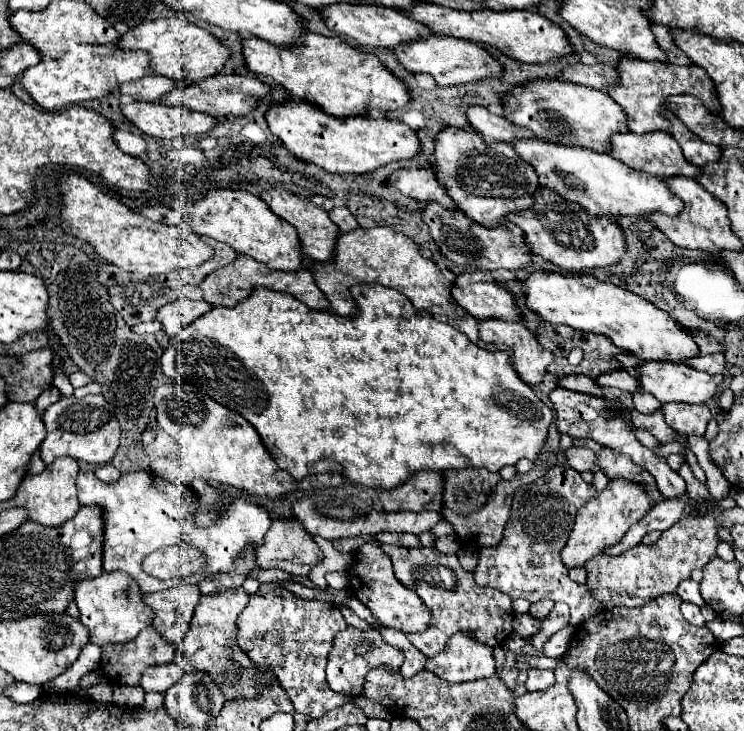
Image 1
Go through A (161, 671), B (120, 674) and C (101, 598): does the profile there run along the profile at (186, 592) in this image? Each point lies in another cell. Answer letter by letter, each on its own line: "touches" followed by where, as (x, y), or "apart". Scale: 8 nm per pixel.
A: apart
B: touches (163, 636)
C: touches (150, 608)

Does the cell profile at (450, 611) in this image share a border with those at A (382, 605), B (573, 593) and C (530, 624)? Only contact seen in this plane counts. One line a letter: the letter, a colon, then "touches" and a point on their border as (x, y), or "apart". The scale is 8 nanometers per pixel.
A: touches (409, 589)
B: touches (491, 587)
C: touches (512, 625)

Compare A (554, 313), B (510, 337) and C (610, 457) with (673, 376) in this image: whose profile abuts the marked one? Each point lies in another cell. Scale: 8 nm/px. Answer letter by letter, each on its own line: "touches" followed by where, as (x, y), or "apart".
A: touches (663, 361)
B: apart
C: apart

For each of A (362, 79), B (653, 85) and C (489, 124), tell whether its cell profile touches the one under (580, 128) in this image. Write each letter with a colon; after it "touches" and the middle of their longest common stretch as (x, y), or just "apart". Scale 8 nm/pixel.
A: apart
B: touches (620, 106)
C: touches (509, 120)

